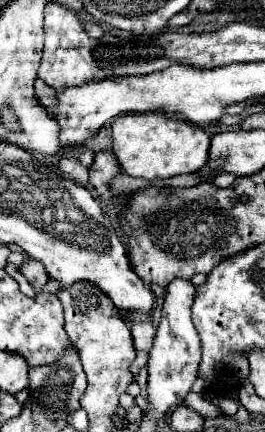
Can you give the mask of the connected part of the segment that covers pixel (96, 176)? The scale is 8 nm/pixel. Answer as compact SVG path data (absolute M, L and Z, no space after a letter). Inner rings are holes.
M97 152L95 160L89 168L89 184L97 186L97 192L105 202L111 202L111 190L109 190L109 180L119 172L119 164L113 154L103 154Z

